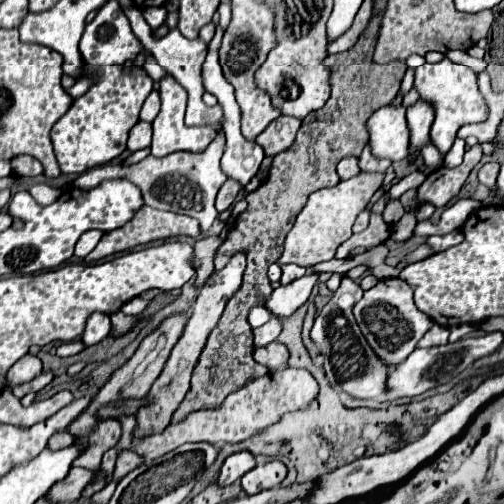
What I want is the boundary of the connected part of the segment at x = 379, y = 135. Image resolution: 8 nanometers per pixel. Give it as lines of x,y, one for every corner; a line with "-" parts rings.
383,106
367,120
369,148
377,158
403,160
409,146
409,130
403,106

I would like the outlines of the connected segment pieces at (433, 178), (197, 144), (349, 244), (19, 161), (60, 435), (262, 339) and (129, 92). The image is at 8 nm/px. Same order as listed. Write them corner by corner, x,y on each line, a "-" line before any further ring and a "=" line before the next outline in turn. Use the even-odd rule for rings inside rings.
473,146
471,150
465,152
463,164
457,168
447,168
441,166
437,170
433,170
425,182
419,186
419,202
433,202
437,208
445,206
453,196
459,194
461,186
465,184
469,172
473,170
473,166
481,160
483,150
479,146
=
169,74
163,76
163,80
159,82
159,88
161,88
161,112
153,120
151,154
153,156
167,156
175,150
191,150
191,152
205,150
207,142
213,140
213,130
209,130
209,128
187,128
183,124
185,104
187,104
187,90
183,90
183,86
179,86
179,82
175,82
175,78
171,78
=
371,214
371,222
369,222
369,226
367,226
363,232
353,234
347,242
343,242
343,244
339,246
339,250
337,250
337,258
347,258
349,252
351,252
353,248
357,248
357,246
373,248
373,246
381,244
383,240
387,240
389,236
391,236
391,228
389,228
389,224
385,224
381,216
=
19,154
11,160
11,166
17,176
39,176
43,174
43,164
31,154
=
67,430
57,432
51,440
49,440
49,448
51,450
59,450
59,448
67,448
71,444
71,434
=
271,318
267,324
263,324
263,326
259,326
257,330
253,330
253,336
255,336
255,348
265,346
265,344
277,340
277,336
281,334
281,328
283,328
283,320
=
105,2
97,10
97,16
85,26
79,42
79,50
85,60
83,74
99,72
101,78
81,98
73,100
71,108
51,130
53,150
62,173
81,174
89,168
111,162
127,148
127,134
139,120
139,110
153,88
153,80
143,68
133,68
133,72
125,72
121,68
123,62
135,58
141,48
143,46
133,34
129,18
119,2

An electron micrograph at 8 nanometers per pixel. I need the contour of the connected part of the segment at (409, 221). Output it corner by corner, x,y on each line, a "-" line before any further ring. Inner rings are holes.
406,212
402,218
394,224
392,230
393,238
396,241
408,240
413,235
416,224
417,219
414,212

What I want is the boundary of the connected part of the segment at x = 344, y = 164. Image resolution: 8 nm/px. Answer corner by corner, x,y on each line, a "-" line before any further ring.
343,158
339,164
337,164
337,174
341,180
347,180
347,178
353,178
355,174
359,174
359,158

